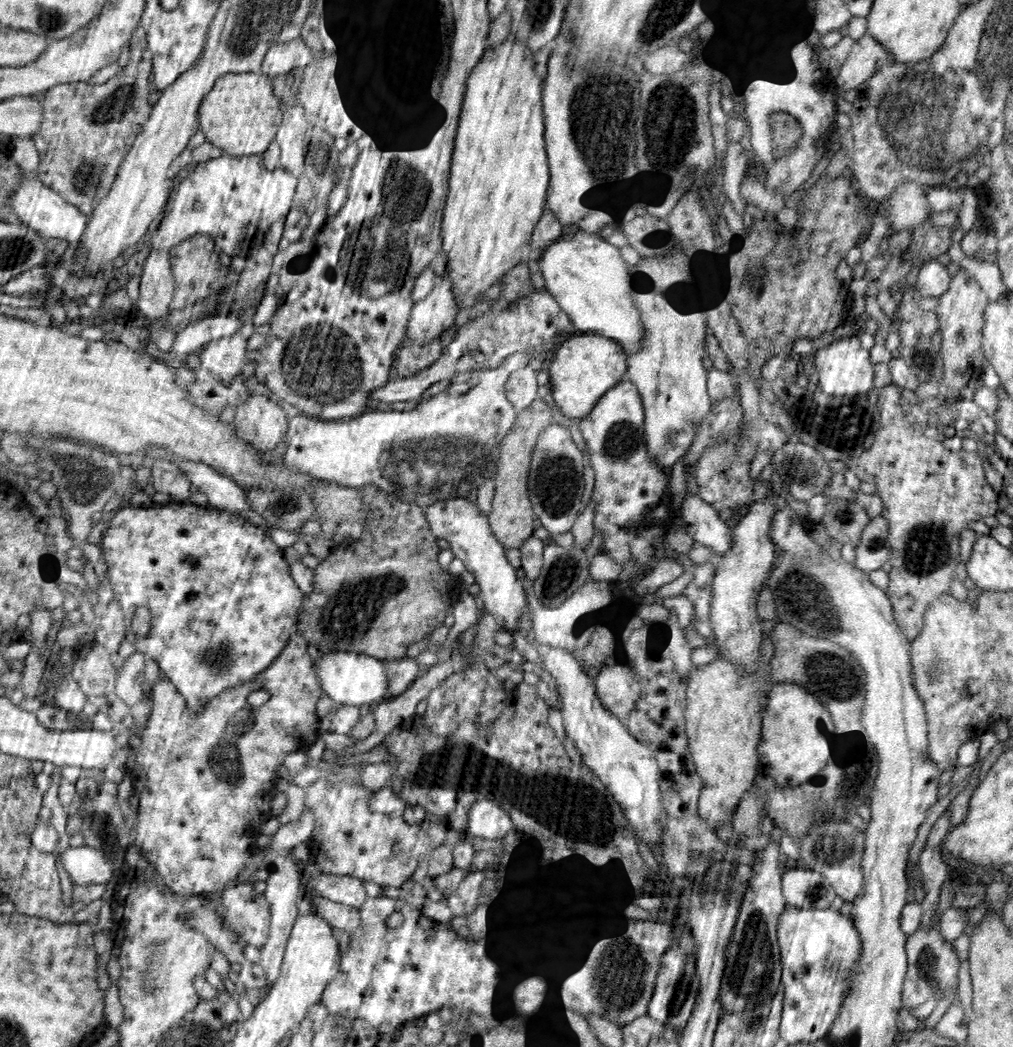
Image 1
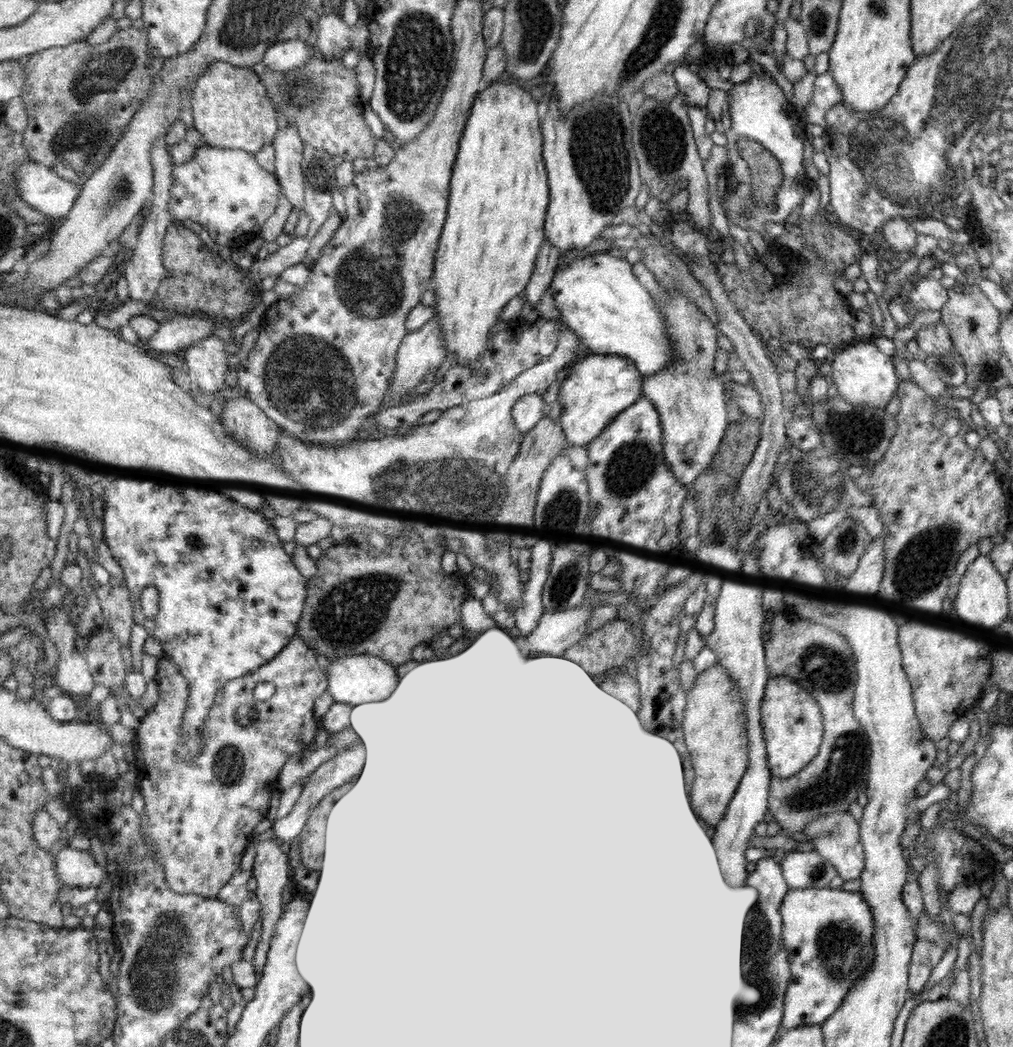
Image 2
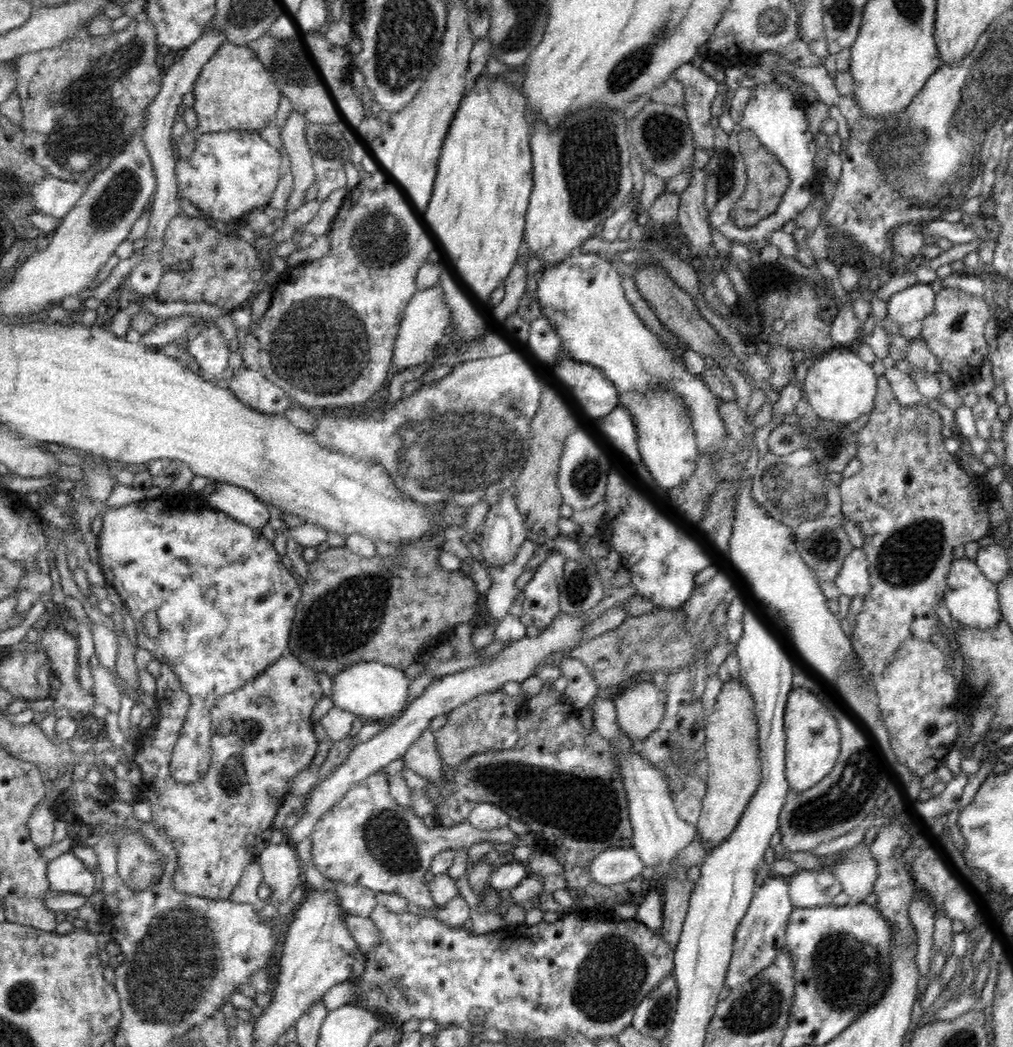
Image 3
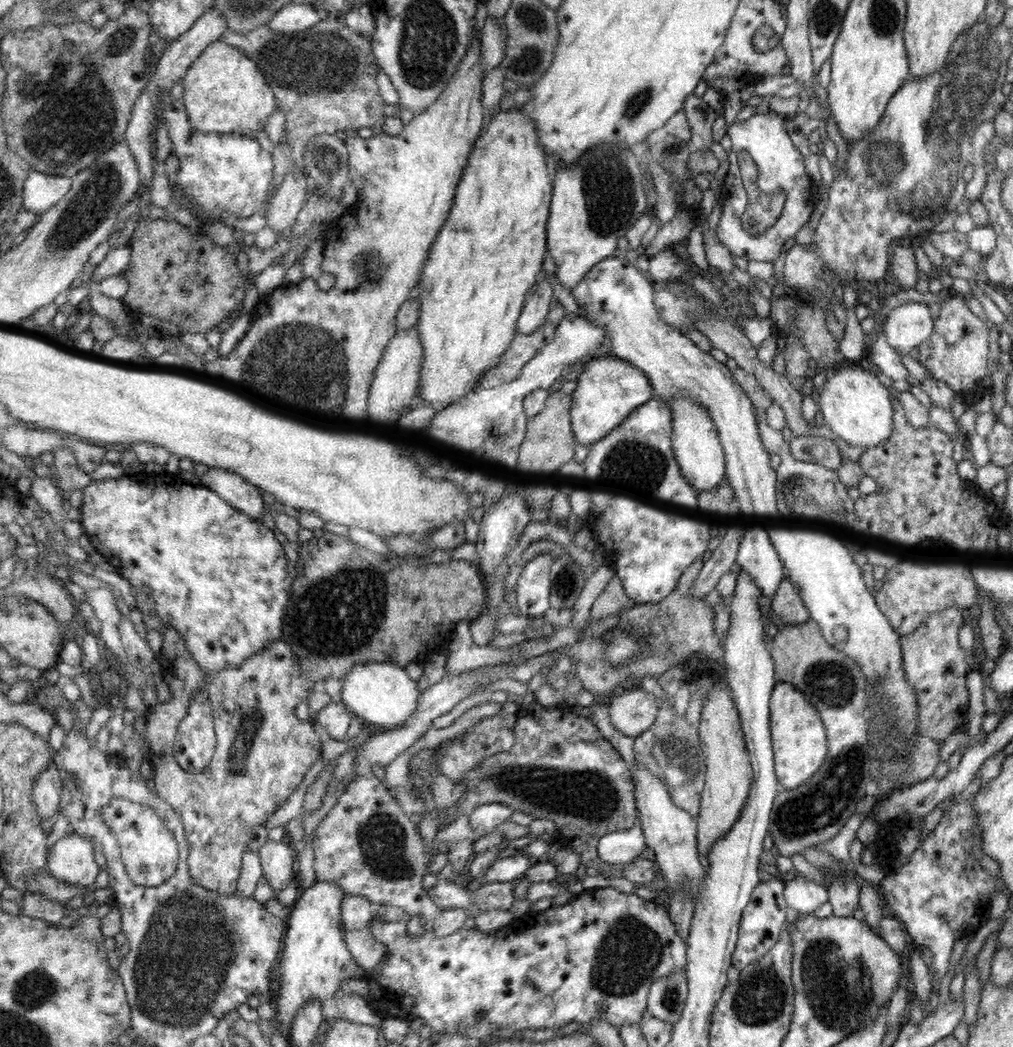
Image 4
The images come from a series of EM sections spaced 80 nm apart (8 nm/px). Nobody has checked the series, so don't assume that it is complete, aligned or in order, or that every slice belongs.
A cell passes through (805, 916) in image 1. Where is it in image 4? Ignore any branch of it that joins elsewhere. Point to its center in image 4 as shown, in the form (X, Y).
(838, 972)

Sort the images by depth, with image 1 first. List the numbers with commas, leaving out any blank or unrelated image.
1, 2, 3, 4

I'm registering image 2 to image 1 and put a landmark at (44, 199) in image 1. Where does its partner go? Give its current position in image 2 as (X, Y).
(35, 171)

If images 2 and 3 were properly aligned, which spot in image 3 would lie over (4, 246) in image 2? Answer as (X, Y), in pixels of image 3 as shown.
(4, 249)

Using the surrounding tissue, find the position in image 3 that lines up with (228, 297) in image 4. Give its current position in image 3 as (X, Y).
(251, 281)

